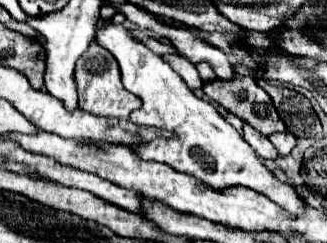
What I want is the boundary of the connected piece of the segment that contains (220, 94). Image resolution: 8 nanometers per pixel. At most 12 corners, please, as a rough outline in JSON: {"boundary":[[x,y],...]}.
{"boundary":[[253,76],[215,78],[203,92],[265,136],[285,132]]}

